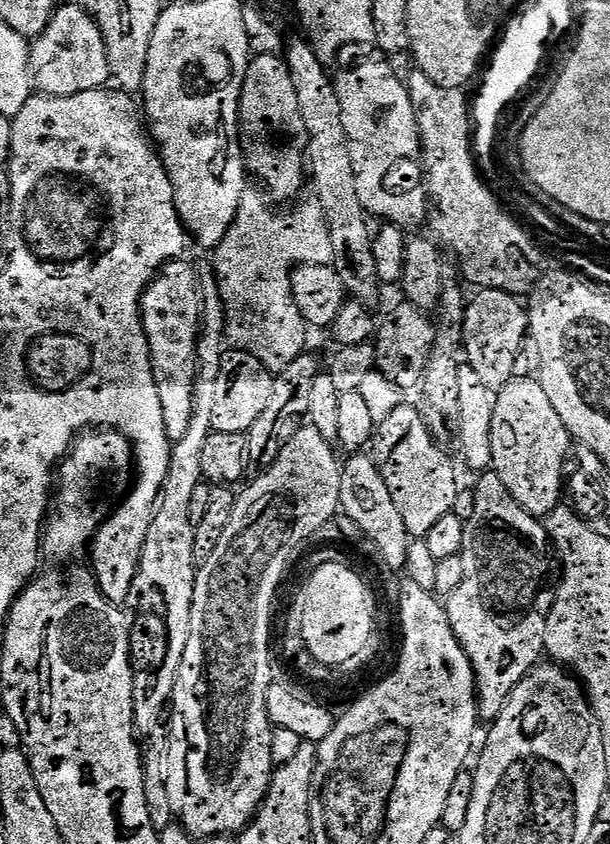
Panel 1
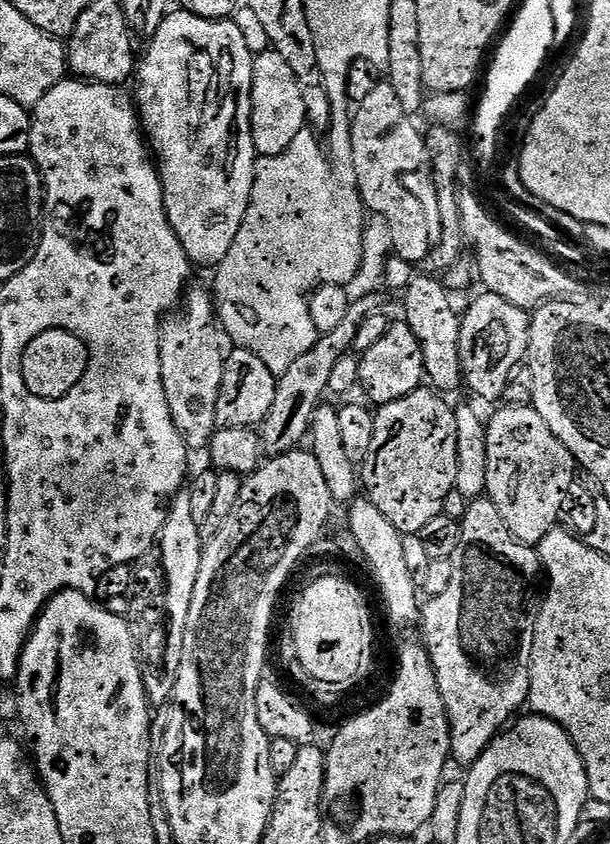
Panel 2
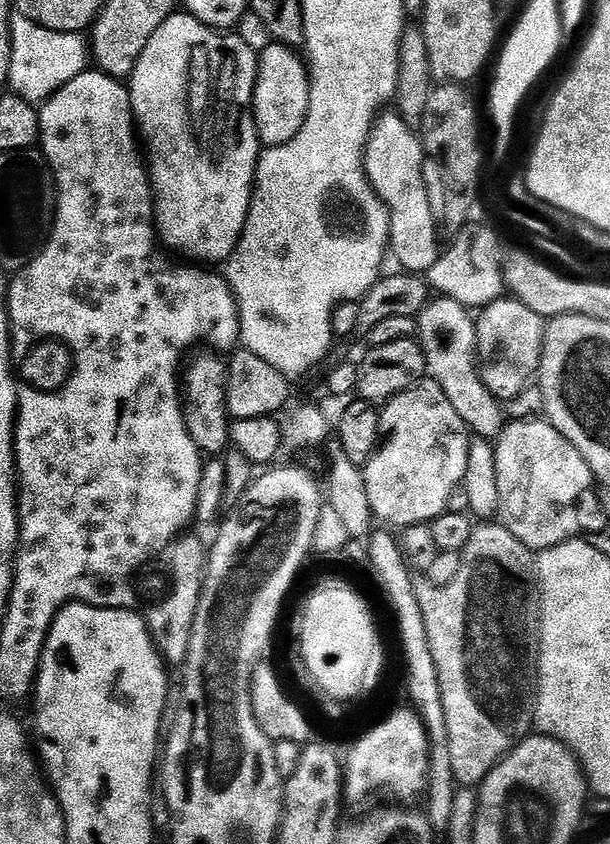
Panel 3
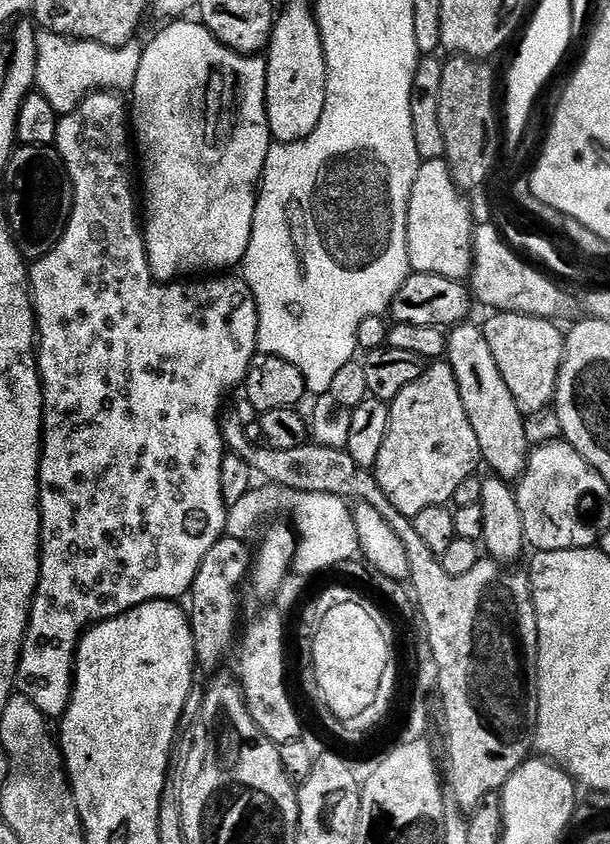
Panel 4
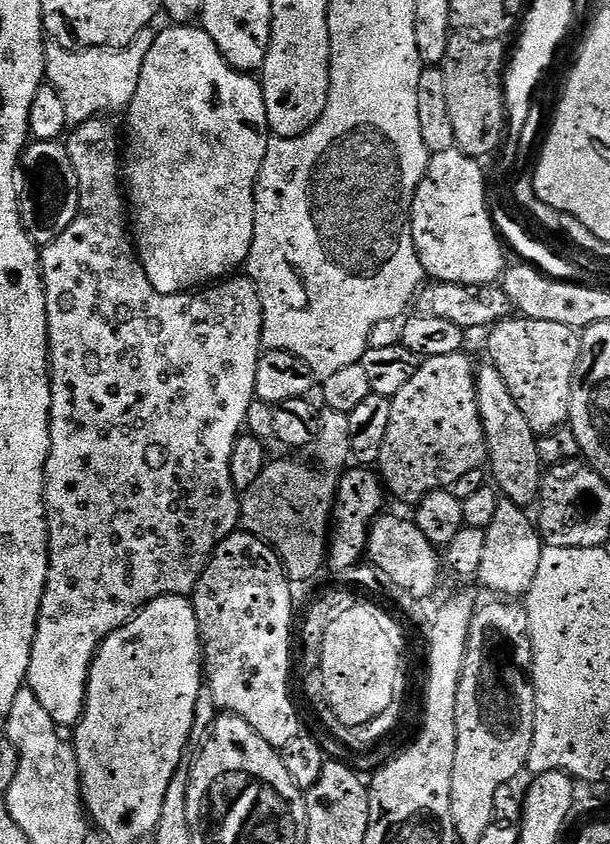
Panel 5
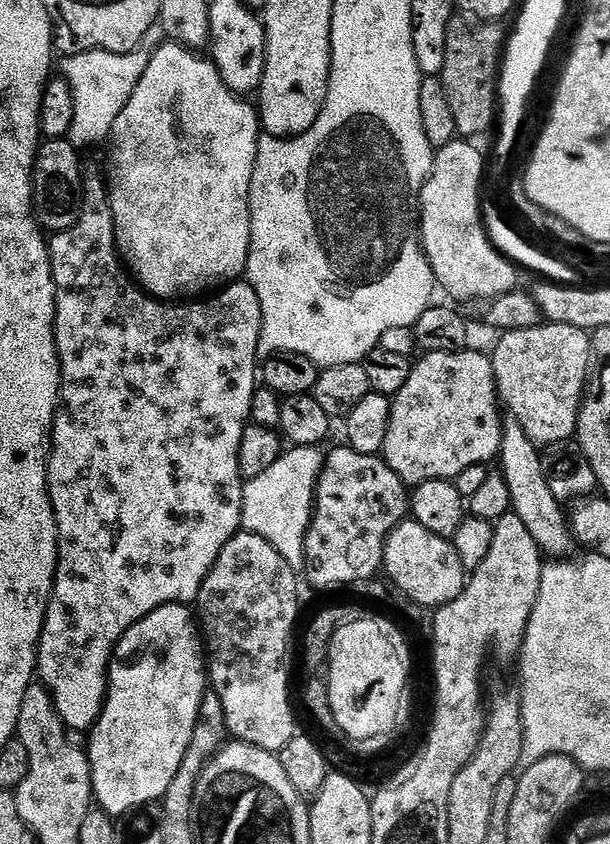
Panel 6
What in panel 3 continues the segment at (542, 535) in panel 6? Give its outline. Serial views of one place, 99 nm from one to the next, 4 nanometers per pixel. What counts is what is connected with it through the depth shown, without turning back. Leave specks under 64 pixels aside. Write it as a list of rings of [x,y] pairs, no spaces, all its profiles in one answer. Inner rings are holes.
[[[452,320],[452,344],[448,344],[448,352],[444,352],[440,360],[428,360],[428,368],[436,375],[433,376],[435,381],[444,388],[444,393],[450,398],[454,410],[458,410],[469,429],[477,437],[492,442],[506,427],[506,408],[491,389],[480,388],[485,377],[476,380],[476,375],[481,373],[481,369],[472,372],[472,328],[475,325],[468,324],[468,320]]]

